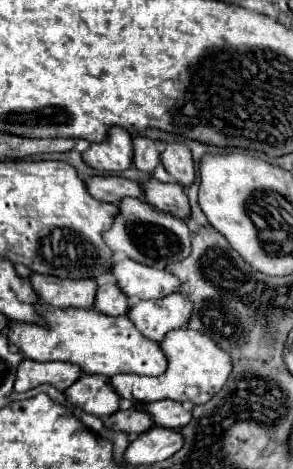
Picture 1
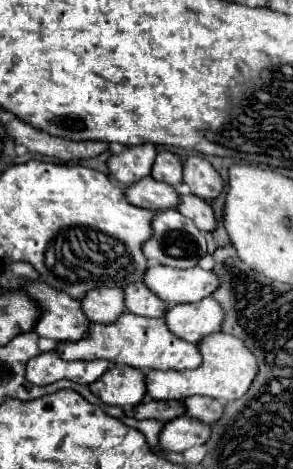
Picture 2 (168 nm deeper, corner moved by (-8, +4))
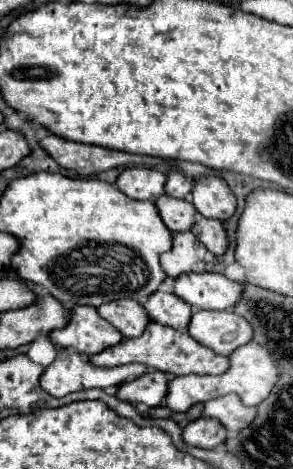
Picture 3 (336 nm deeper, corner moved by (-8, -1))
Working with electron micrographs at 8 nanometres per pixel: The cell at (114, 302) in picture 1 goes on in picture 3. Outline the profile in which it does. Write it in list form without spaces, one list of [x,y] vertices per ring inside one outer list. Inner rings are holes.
[[[156,291],[154,295],[150,295],[142,307],[154,323],[168,325],[174,329],[186,329],[188,319],[192,315],[192,307],[188,307],[188,303],[164,291]]]

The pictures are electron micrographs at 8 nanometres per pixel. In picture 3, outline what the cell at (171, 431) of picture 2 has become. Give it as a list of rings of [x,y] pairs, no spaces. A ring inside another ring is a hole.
[[[200,417],[182,429],[182,441],[192,447],[212,449],[216,445],[222,445],[224,439],[226,439],[226,429],[216,419],[208,417]]]

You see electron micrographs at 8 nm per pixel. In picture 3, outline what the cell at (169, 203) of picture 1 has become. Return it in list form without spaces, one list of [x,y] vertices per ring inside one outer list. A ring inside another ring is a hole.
[[[198,217],[192,233],[204,241],[204,245],[208,247],[208,251],[212,251],[212,255],[222,255],[228,247],[228,239],[226,239],[226,231],[222,221],[216,219],[208,219],[208,217]]]

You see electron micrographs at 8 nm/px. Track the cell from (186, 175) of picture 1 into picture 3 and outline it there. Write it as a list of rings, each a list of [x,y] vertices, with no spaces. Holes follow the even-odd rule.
[[[204,175],[194,181],[192,203],[204,217],[228,221],[236,211],[236,199],[222,177]]]

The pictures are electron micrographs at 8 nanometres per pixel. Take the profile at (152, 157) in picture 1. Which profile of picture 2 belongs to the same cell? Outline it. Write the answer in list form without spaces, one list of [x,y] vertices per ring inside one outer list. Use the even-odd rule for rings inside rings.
[[[168,150],[158,152],[154,168],[152,168],[152,178],[166,182],[170,186],[176,186],[182,182],[182,162],[178,160],[178,156],[174,156]]]

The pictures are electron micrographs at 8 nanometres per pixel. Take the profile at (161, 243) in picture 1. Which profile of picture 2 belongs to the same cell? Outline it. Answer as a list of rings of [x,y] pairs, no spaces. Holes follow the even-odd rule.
[[[162,210],[154,212],[152,220],[154,236],[144,242],[142,250],[150,264],[162,264],[162,266],[174,266],[174,268],[192,268],[198,264],[202,256],[206,256],[206,238],[204,232],[196,228],[192,220],[182,216],[178,210]]]

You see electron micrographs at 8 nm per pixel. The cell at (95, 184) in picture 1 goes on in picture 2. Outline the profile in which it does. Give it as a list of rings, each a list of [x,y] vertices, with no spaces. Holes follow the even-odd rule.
[[[152,176],[128,186],[126,196],[128,196],[128,202],[132,202],[134,206],[148,208],[152,212],[170,210],[170,208],[176,210],[180,204],[178,192],[164,182],[156,182]]]

